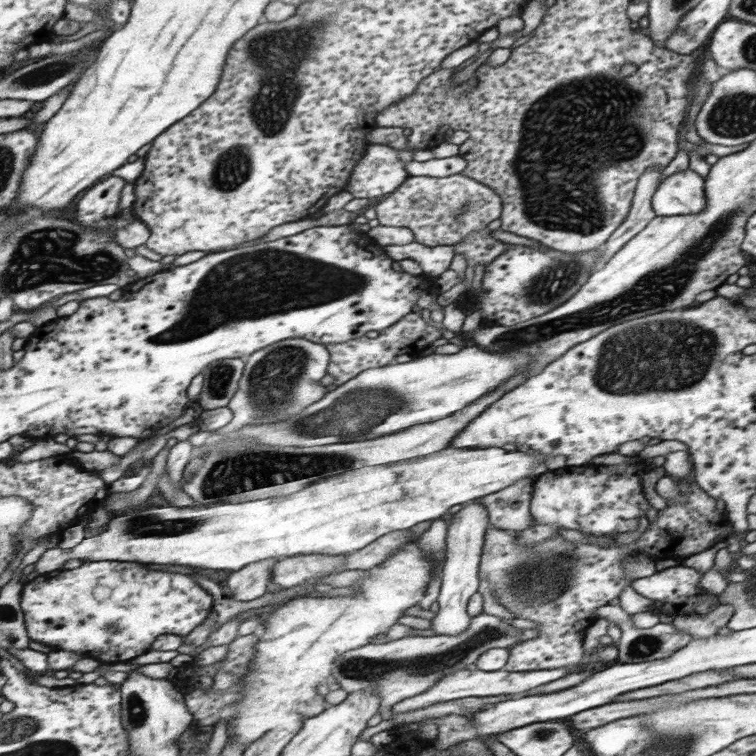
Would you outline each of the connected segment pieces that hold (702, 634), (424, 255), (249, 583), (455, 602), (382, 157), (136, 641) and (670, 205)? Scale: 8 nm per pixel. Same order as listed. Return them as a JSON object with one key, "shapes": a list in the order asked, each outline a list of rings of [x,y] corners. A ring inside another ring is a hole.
{"shapes":[[[[717,605],[711,612],[702,614],[701,616],[686,616],[685,618],[674,618],[670,623],[672,628],[685,632],[691,636],[691,640],[699,640],[699,638],[711,638],[716,634],[717,628],[726,626],[734,607]]],[[[415,241],[402,246],[387,245],[382,248],[393,260],[412,260],[421,267],[423,274],[433,278],[438,278],[448,270],[454,256],[452,246],[427,247]]],[[[277,558],[259,560],[231,572],[225,580],[225,586],[231,593],[228,597],[239,602],[249,602],[263,596],[267,584],[271,582],[271,567],[275,567],[277,560]]],[[[473,499],[461,507],[459,511],[451,514],[445,535],[445,560],[441,568],[441,584],[436,598],[437,612],[430,620],[435,634],[457,635],[469,625],[471,618],[467,615],[465,606],[471,594],[477,591],[479,577],[479,560],[485,530],[488,528],[487,509],[479,499]]],[[[369,144],[363,158],[353,167],[344,190],[353,198],[374,199],[392,194],[408,177],[398,157],[399,150],[383,144]]],[[[85,561],[80,567],[57,569],[25,583],[21,604],[31,640],[43,642],[53,650],[77,652],[101,662],[127,663],[150,650],[155,638],[161,634],[180,637],[191,634],[213,611],[213,596],[187,574],[161,568],[150,570],[137,562]]],[[[688,168],[667,176],[656,186],[651,205],[657,216],[697,214],[705,208],[703,180]]]]}

